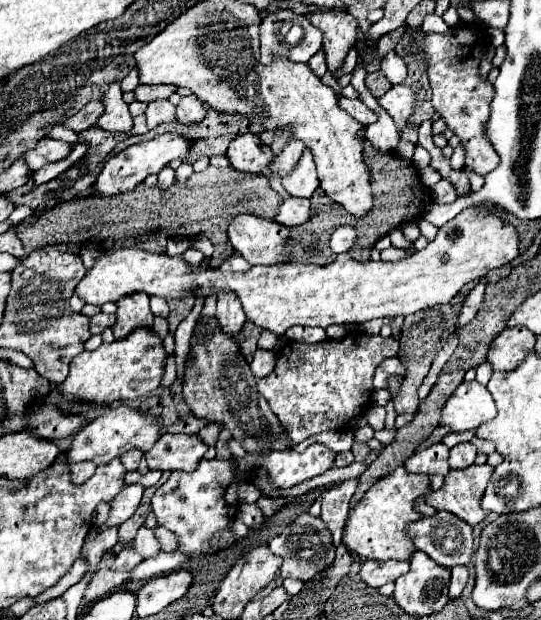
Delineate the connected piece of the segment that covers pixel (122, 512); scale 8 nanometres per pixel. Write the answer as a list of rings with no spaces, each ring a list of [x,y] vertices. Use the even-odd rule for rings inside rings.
[[[139,483],[127,485],[127,487],[109,503],[109,505],[111,505],[111,513],[109,513],[109,517],[107,517],[107,523],[105,523],[103,527],[99,527],[99,529],[93,529],[93,531],[89,533],[89,537],[95,537],[95,535],[97,535],[101,529],[105,529],[105,527],[121,525],[123,521],[127,521],[127,519],[135,513],[135,509],[139,507],[143,492],[144,487],[143,485],[139,485]]]

